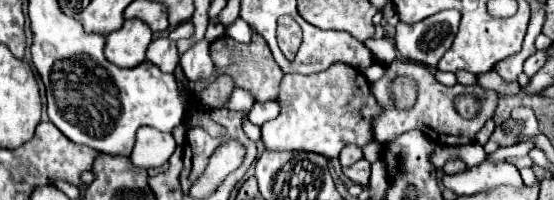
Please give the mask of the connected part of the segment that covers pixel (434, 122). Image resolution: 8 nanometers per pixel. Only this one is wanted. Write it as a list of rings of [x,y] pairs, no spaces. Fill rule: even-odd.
[[[402,60],[392,62],[390,66],[386,66],[384,78],[380,78],[378,82],[372,84],[372,90],[374,90],[374,96],[378,98],[378,102],[382,102],[382,106],[384,106],[382,118],[378,118],[378,122],[374,122],[374,138],[382,146],[388,144],[388,142],[392,142],[400,134],[404,134],[408,130],[414,130],[414,128],[422,130],[424,134],[426,134],[426,128],[428,128],[428,138],[432,142],[440,144],[440,146],[472,144],[474,138],[476,138],[476,132],[484,126],[484,122],[488,118],[492,118],[494,108],[496,108],[496,94],[494,92],[482,90],[480,86],[462,86],[462,84],[456,84],[452,88],[446,88],[446,86],[442,86],[430,74],[430,70],[426,70],[424,66],[418,66],[416,62],[402,62]],[[398,76],[408,76],[408,78],[416,80],[416,84],[418,84],[416,104],[412,108],[398,108],[398,106],[394,106],[394,98],[392,98],[392,90],[390,88],[392,88],[392,82]],[[462,94],[470,94],[470,96],[474,96],[480,102],[480,112],[478,112],[476,118],[462,118],[458,114],[458,110],[456,110],[456,98],[462,96]]]

